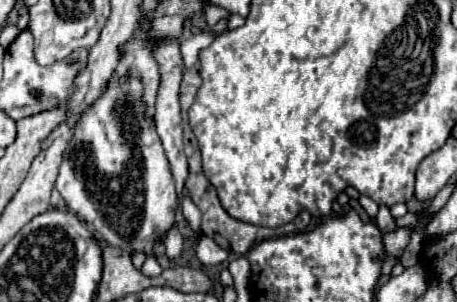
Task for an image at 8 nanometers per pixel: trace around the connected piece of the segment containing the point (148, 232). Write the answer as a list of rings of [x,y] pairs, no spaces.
[[[121,75],[113,85],[105,89],[105,93],[85,111],[81,121],[75,127],[75,137],[65,149],[63,163],[59,167],[57,191],[61,193],[65,205],[81,215],[81,219],[93,227],[107,245],[119,247],[121,251],[145,253],[153,255],[153,245],[165,237],[165,233],[173,227],[175,209],[177,209],[177,193],[173,175],[169,171],[169,163],[165,159],[165,151],[161,141],[157,139],[157,131],[153,131],[153,123],[145,119],[145,107],[141,103],[141,81],[129,79]]]

